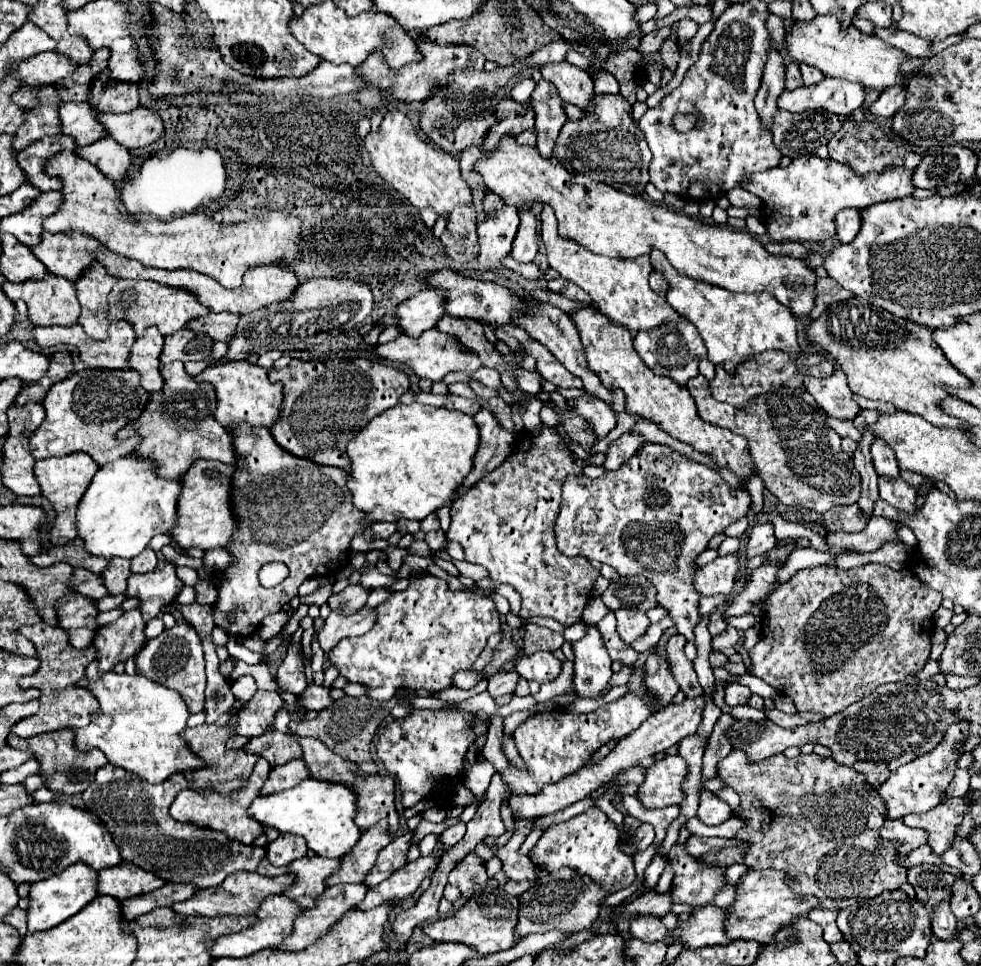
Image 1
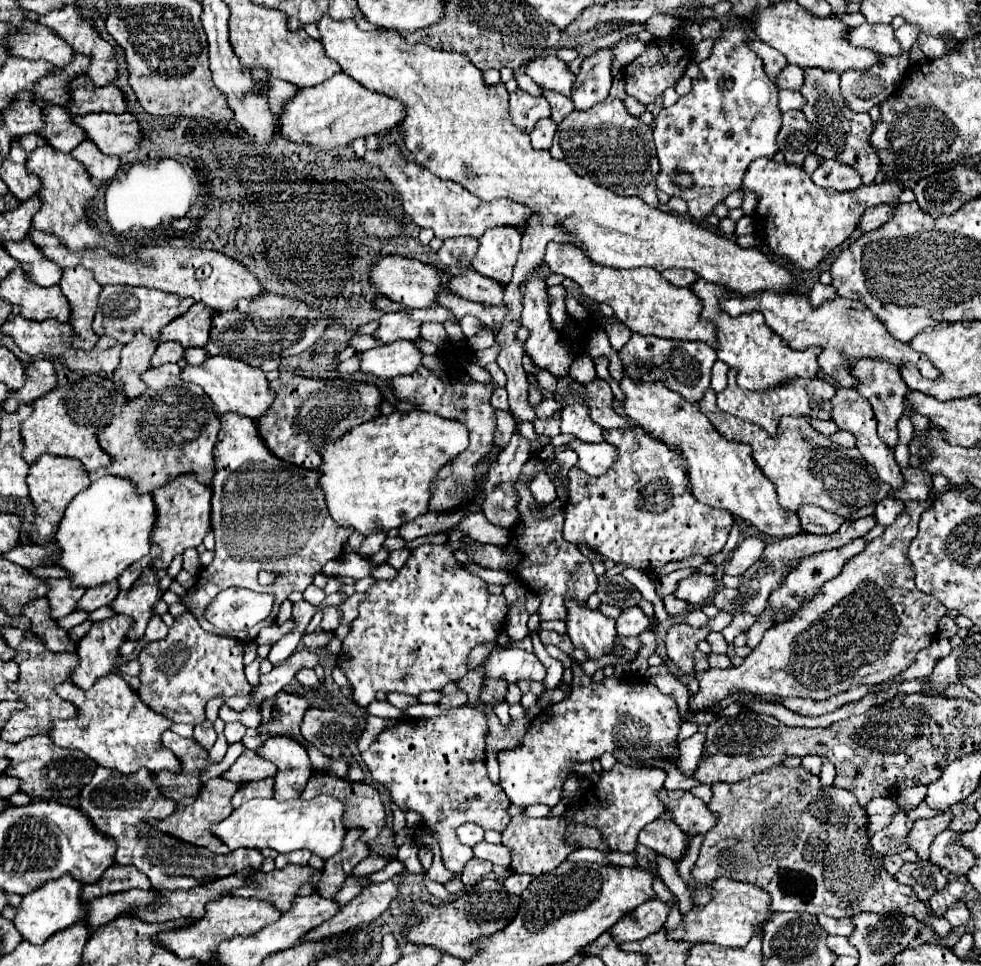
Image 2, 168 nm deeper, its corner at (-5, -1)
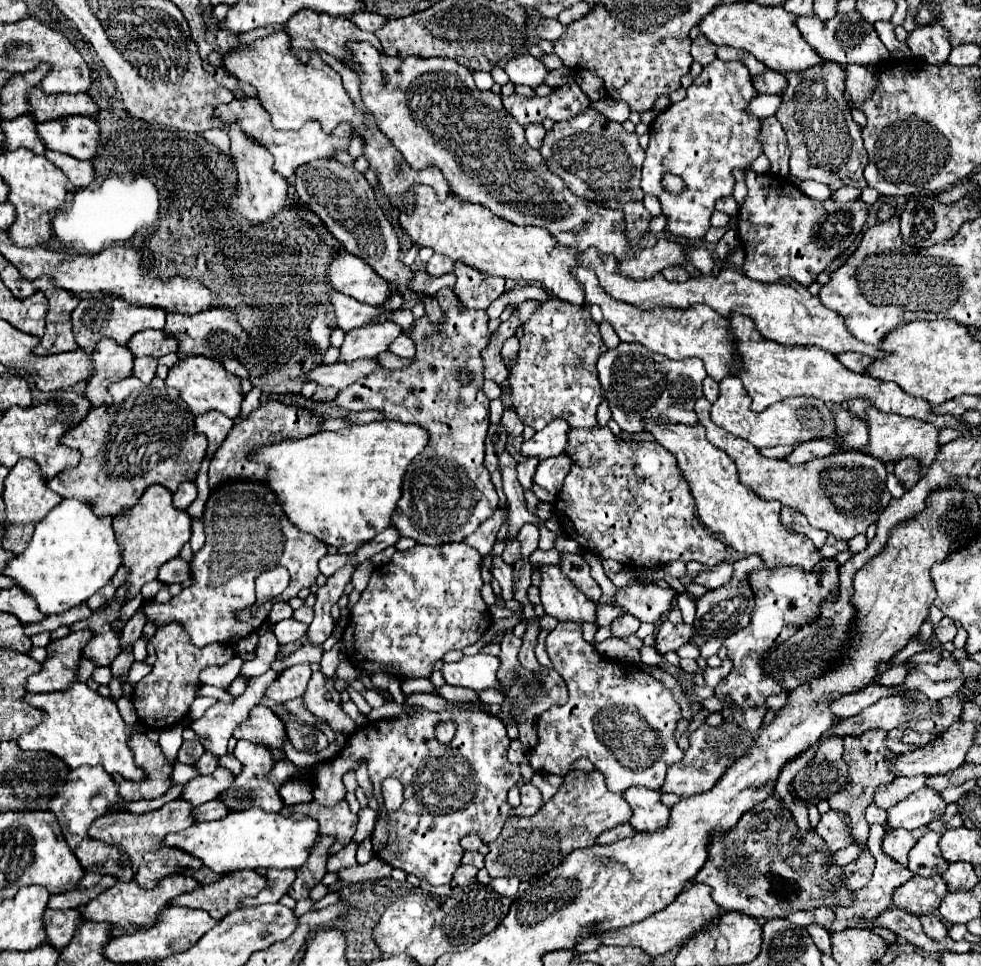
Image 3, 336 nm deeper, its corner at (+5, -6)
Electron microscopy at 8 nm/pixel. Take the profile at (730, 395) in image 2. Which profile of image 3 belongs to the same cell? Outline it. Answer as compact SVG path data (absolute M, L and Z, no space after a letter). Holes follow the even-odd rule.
M728 376L720 381L720 397L712 405L712 411L710 411L710 419L718 427L726 429L728 433L746 439L748 443L752 443L758 449L768 447L768 445L796 445L796 443L826 439L826 437L836 435L834 415L822 401L818 401L814 397L788 397L788 399L768 407L762 413L754 413L750 409L750 397L748 397L740 378L736 377ZM726 385L732 385L734 391L728 393Z

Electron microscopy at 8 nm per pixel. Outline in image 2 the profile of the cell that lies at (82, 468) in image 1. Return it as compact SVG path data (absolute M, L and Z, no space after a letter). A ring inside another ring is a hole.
M42 454L38 458L38 462L30 466L26 482L30 488L30 498L36 506L36 522L34 522L34 528L30 532L30 538L32 538L32 542L36 542L40 546L50 544L68 504L72 502L72 498L90 486L88 470L76 458L60 458L60 456Z

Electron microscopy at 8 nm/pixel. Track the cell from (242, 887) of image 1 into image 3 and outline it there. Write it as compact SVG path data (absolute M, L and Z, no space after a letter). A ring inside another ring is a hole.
M172 875L172 877L166 877L160 881L158 887L146 891L146 889L140 889L138 883L130 881L130 883L124 883L124 881L118 881L114 887L102 891L94 901L90 901L88 905L80 907L82 911L82 919L88 919L88 921L104 921L104 923L112 923L116 933L114 935L122 935L122 933L134 933L138 929L144 929L148 925L154 925L156 921L156 915L158 911L162 911L164 907L168 907L168 901L174 899L176 895L182 895L190 889L196 889L200 883L194 879L194 877L182 877L182 875Z

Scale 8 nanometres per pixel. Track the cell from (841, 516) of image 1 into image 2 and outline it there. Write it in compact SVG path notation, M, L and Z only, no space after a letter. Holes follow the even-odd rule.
M810 504L802 506L798 516L800 516L802 530L814 532L814 534L832 534L832 532L836 532L846 522L846 520L840 520L840 516L828 514L822 508L810 506Z

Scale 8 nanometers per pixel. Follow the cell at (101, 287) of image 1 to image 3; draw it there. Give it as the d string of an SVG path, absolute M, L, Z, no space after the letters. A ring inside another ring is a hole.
M40 277L34 281L36 291L44 293L48 299L46 333L34 347L34 355L54 355L64 351L76 351L78 345L72 335L70 313L80 303L80 299L64 289L58 289L50 277Z

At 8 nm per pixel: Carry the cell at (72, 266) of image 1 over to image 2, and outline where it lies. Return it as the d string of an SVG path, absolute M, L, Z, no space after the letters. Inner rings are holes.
M28 238L20 242L4 242L2 246L10 252L12 258L22 264L22 270L26 272L28 280L40 286L54 286L60 282L60 272L64 270L58 264L52 264Z

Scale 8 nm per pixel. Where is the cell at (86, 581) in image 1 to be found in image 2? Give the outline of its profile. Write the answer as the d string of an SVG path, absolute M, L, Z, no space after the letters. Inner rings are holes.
M50 578L48 586L50 586L50 592L46 598L52 604L52 612L54 612L52 616L58 620L74 612L76 604L80 602L80 596L86 592L86 588L74 586L70 578Z

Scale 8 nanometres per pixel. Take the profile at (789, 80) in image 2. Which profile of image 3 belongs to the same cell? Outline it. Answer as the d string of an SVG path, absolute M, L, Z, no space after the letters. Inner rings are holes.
M766 69L764 73L752 77L752 81L754 81L754 89L758 89L758 93L761 94L780 95L786 89L786 85L788 85L786 77L782 73L774 73L772 69L770 71Z

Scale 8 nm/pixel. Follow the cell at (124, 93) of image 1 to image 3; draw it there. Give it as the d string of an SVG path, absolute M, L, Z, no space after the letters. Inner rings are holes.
M32 89L28 93L30 101L30 115L34 121L52 121L56 117L68 117L68 115L94 115L98 111L96 103L86 93L58 93L58 95L46 95L38 89Z

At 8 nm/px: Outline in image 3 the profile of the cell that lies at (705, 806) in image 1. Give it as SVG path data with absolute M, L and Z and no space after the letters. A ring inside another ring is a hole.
M634 787L626 789L622 793L626 797L626 803L632 807L630 825L636 831L656 831L666 827L670 809L660 803L660 795L646 787Z

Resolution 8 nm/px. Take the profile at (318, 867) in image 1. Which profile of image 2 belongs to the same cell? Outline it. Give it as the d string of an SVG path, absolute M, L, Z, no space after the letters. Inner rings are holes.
M288 864L286 868L272 870L268 874L256 872L256 876L254 876L256 884L254 886L250 884L250 886L238 888L232 894L268 900L268 902L276 904L276 908L280 912L288 912L288 908L292 908L292 900L298 896L298 888L304 884L310 884L312 888L316 888L316 884L320 882L320 872L322 870L316 870L312 866Z

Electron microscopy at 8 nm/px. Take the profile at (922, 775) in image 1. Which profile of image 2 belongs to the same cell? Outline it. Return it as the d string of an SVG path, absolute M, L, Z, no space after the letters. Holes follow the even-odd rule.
M878 796L878 798L870 800L866 804L866 810L868 810L868 818L870 818L870 824L868 824L868 834L870 836L874 832L886 828L892 822L894 814L906 812L904 808L898 806L898 802L894 798L884 798L884 796Z

